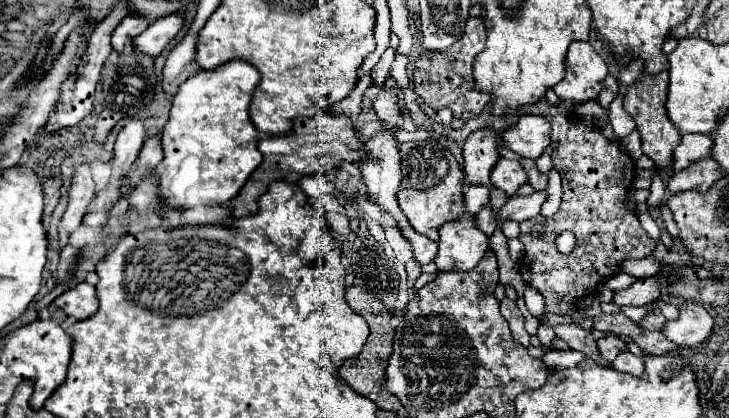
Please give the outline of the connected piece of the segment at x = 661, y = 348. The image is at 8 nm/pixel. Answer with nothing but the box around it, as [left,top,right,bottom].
[633,331,677,355]

